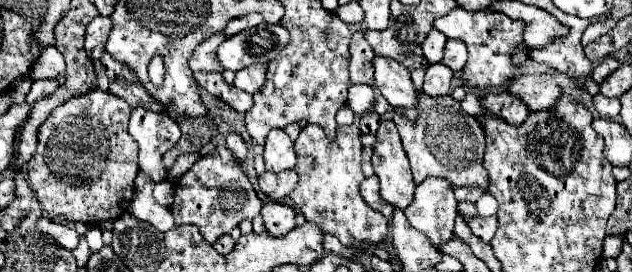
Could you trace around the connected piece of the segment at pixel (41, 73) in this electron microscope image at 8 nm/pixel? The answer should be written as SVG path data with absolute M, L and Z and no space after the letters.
M48 46L40 55L40 61L32 69L34 79L56 79L60 73L64 73L66 65L61 53L55 46Z

